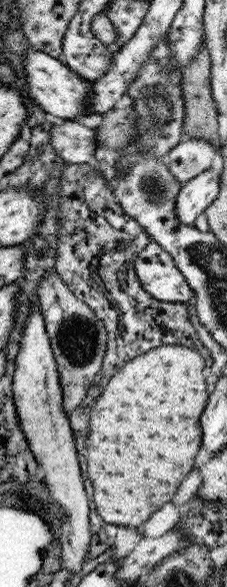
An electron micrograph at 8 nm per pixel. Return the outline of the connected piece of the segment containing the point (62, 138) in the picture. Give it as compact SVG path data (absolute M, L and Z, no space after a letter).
M55 120L50 130L50 143L53 152L66 164L96 162L96 130L77 121Z

